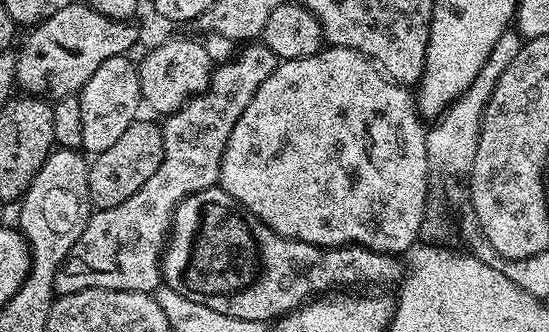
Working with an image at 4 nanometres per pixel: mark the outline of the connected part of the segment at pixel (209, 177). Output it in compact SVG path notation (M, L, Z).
M252 41L244 45L230 60L212 69L211 83L202 94L192 96L177 113L166 115L162 119L163 159L157 172L153 172L153 176L149 176L149 180L145 180L145 184L141 184L141 188L137 188L137 192L133 192L133 196L129 196L125 204L117 204L117 208L105 208L92 213L85 232L81 232L77 240L74 251L68 254L66 260L57 268L56 295L72 294L93 288L124 290L138 294L151 294L159 289L163 248L171 233L175 205L193 192L208 190L210 186L218 183L221 160L229 144L229 132L233 132L233 124L237 124L241 112L245 112L249 100L255 95L257 88L261 88L263 81L273 73L276 65L275 53L263 45L262 41Z

